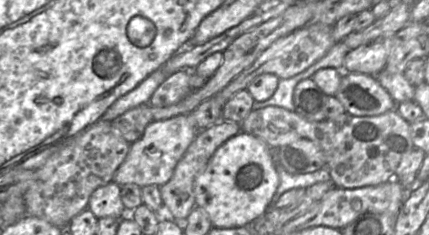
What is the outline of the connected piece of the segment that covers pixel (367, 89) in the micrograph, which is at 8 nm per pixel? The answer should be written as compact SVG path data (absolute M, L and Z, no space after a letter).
M344 73L335 96L352 116L378 116L397 105L376 76L369 74Z

